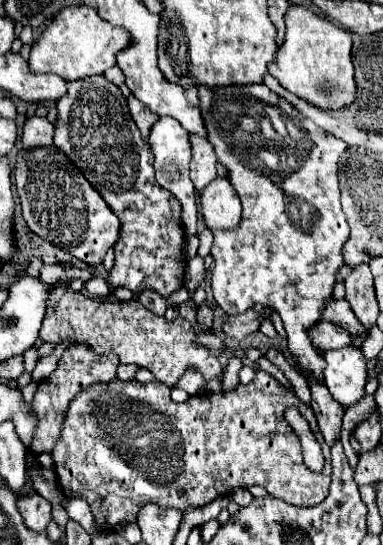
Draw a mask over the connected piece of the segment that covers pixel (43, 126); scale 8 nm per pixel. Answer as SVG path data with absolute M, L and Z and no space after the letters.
M38 115L26 117L24 133L22 133L24 149L50 145L52 143L52 135L54 135L54 125L48 121L48 117L38 117Z

